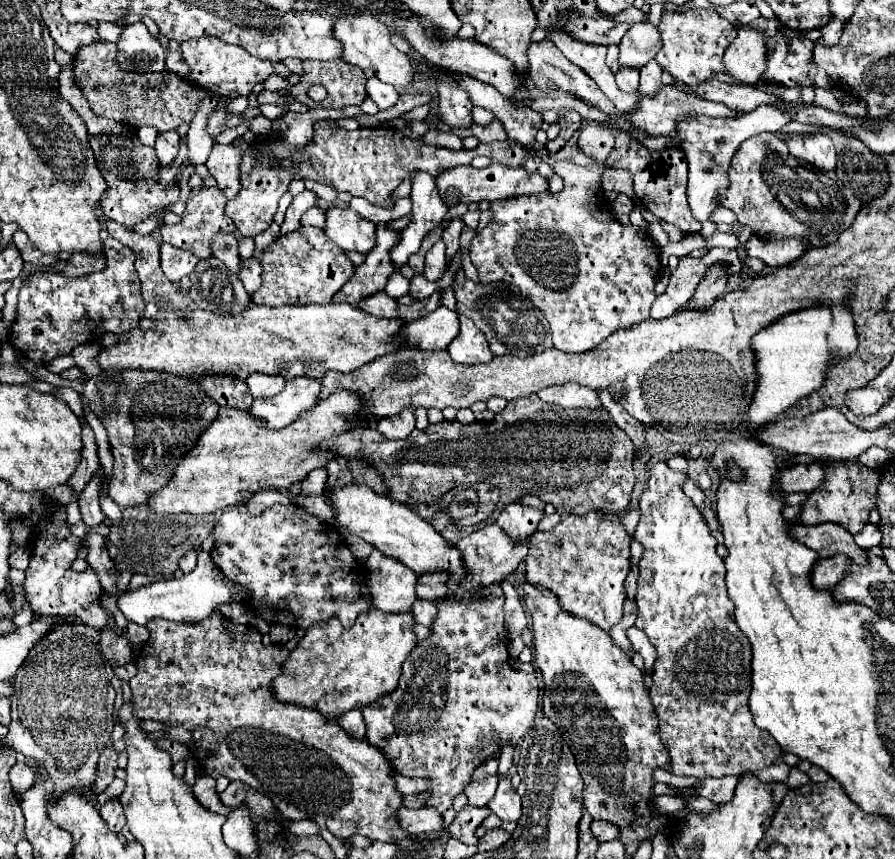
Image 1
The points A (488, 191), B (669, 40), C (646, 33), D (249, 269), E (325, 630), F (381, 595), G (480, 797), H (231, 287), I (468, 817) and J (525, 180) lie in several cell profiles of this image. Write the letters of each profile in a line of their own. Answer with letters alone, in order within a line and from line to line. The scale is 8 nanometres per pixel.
A J
B
C
D
E
F
G
H
I

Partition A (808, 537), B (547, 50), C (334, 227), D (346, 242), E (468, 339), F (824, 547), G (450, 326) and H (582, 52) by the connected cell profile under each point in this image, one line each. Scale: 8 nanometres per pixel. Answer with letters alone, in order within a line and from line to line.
A F
B
C D
E
G
H

